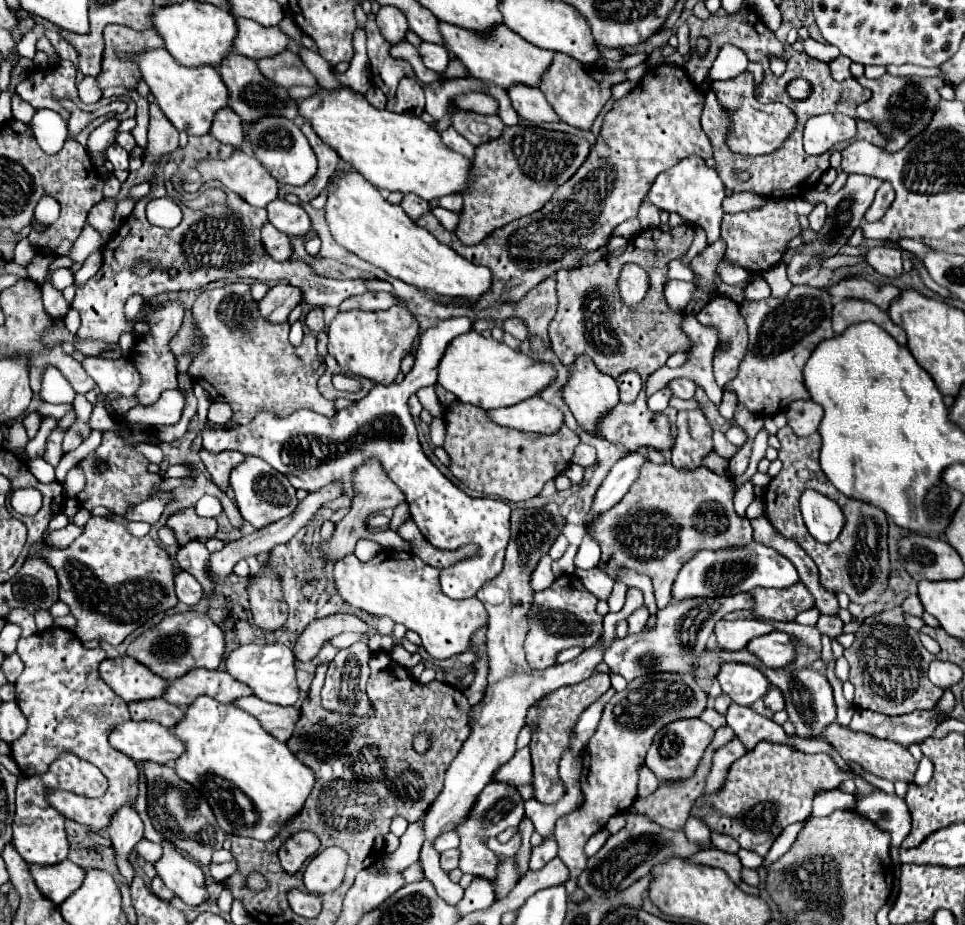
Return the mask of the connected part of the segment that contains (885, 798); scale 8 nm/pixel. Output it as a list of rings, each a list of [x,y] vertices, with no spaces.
[[[874,792],[854,806],[856,812],[864,812],[864,816],[878,822],[880,828],[892,832],[892,846],[900,846],[902,840],[910,834],[912,816],[906,802],[898,796],[886,792]]]

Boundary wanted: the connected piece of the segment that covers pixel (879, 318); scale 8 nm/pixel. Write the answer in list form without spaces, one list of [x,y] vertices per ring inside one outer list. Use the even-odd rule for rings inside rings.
[[[846,298],[838,304],[834,304],[832,310],[832,326],[836,334],[842,334],[850,324],[854,322],[874,322],[878,326],[882,326],[894,340],[898,340],[898,344],[906,344],[906,334],[902,328],[898,328],[890,316],[886,312],[882,312],[878,306],[866,302],[866,300],[858,300],[858,298]]]

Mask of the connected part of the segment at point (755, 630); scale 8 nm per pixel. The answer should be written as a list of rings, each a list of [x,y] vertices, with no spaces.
[[[718,620],[714,626],[714,636],[718,650],[734,652],[742,650],[750,638],[772,632],[772,626],[762,620]]]

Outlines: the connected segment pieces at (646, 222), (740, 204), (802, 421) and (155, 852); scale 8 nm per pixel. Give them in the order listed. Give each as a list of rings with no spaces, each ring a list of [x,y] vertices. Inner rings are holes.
[[[642,204],[640,206],[640,212],[638,212],[638,220],[642,224],[642,228],[654,228],[658,226],[658,214],[660,210],[654,206],[654,204]]]
[[[740,192],[740,194],[728,196],[728,198],[722,202],[722,208],[724,208],[724,212],[736,214],[736,212],[746,212],[746,210],[750,210],[750,208],[762,206],[764,202],[766,202],[766,200],[764,200],[762,196],[748,194],[748,192]]]
[[[798,400],[788,406],[786,410],[788,426],[794,430],[796,436],[806,438],[818,430],[820,418],[822,418],[822,408],[814,404],[812,400]]]
[[[144,838],[144,840],[140,840],[140,842],[136,844],[134,852],[136,852],[138,856],[142,856],[144,860],[148,860],[148,862],[154,864],[154,860],[158,860],[158,856],[160,856],[160,844],[150,842],[150,840]]]

